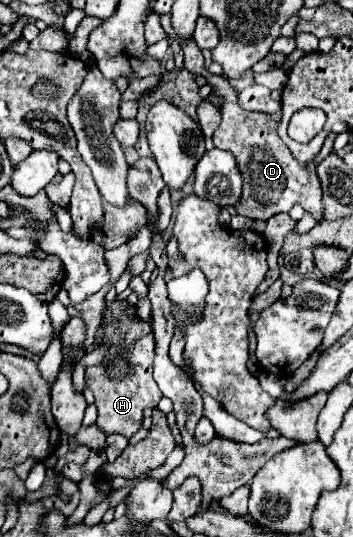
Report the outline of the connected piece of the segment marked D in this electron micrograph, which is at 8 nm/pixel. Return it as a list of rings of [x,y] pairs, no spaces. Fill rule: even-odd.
[[[161,16],[163,30],[181,46],[185,54],[185,68],[191,72],[197,72],[207,78],[209,84],[213,84],[213,94],[219,94],[225,98],[225,104],[221,106],[223,122],[213,134],[213,144],[221,150],[229,150],[243,174],[243,198],[235,206],[237,214],[247,216],[251,220],[269,220],[273,214],[279,212],[279,206],[295,206],[301,204],[305,212],[309,212],[317,222],[323,222],[323,202],[321,202],[321,184],[317,178],[317,172],[311,170],[313,164],[305,166],[293,158],[285,142],[277,136],[277,124],[281,120],[281,112],[275,114],[263,114],[263,112],[247,112],[239,108],[237,104],[237,92],[227,84],[225,76],[213,76],[203,68],[203,56],[197,48],[195,40],[177,40],[177,32],[173,32],[171,16]]]

